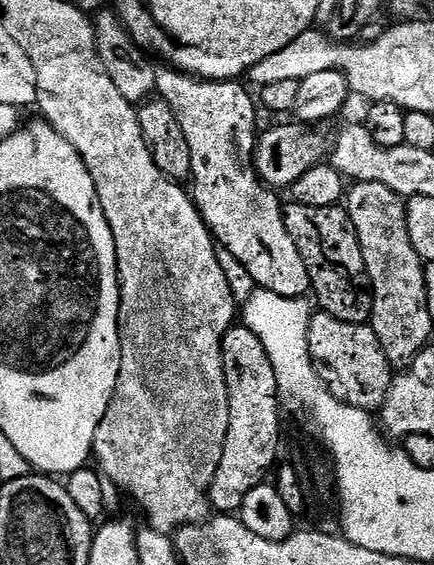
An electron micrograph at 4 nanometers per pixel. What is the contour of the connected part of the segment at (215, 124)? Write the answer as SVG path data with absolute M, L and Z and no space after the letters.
M174 68L162 69L155 70L155 94L169 104L185 132L191 157L189 186L211 237L245 266L258 289L290 298L310 295L309 272L285 228L280 195L263 185L253 165L257 102L252 91L239 80L208 82Z

